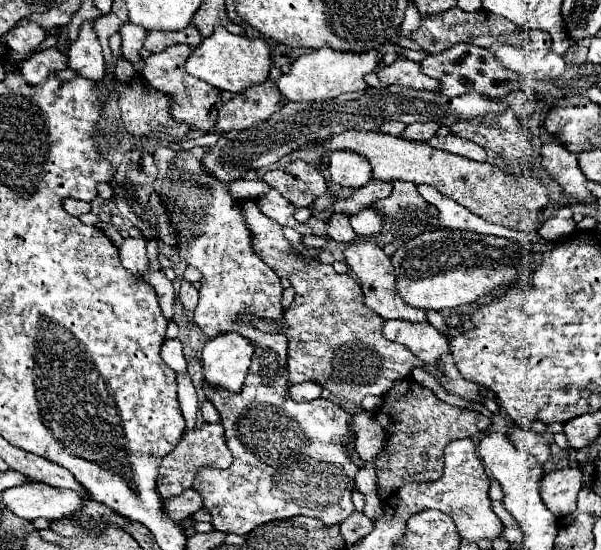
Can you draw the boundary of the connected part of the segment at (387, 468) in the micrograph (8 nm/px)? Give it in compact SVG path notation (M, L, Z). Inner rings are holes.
M411 378L395 382L393 390L383 396L383 406L375 416L387 434L385 448L375 458L377 488L385 494L393 494L407 482L439 480L443 476L443 448L451 440L471 438L473 434L487 430L491 424L491 420L481 412L453 408L441 402L431 390Z

